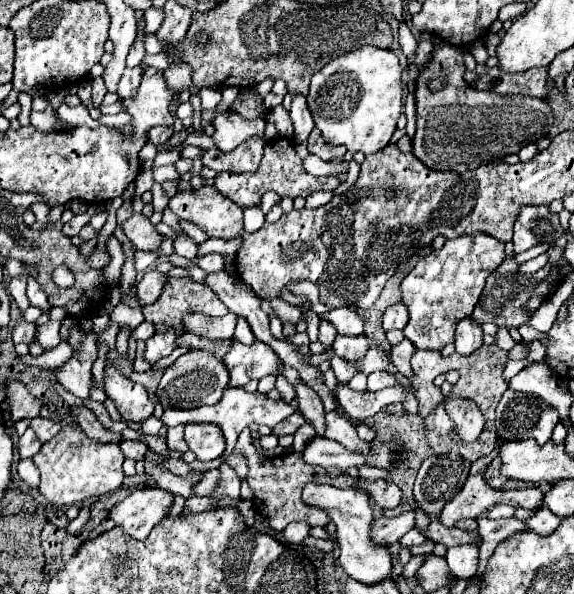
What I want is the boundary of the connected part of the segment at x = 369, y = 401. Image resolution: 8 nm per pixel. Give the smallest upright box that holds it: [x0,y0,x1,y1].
[338,384,406,422]

